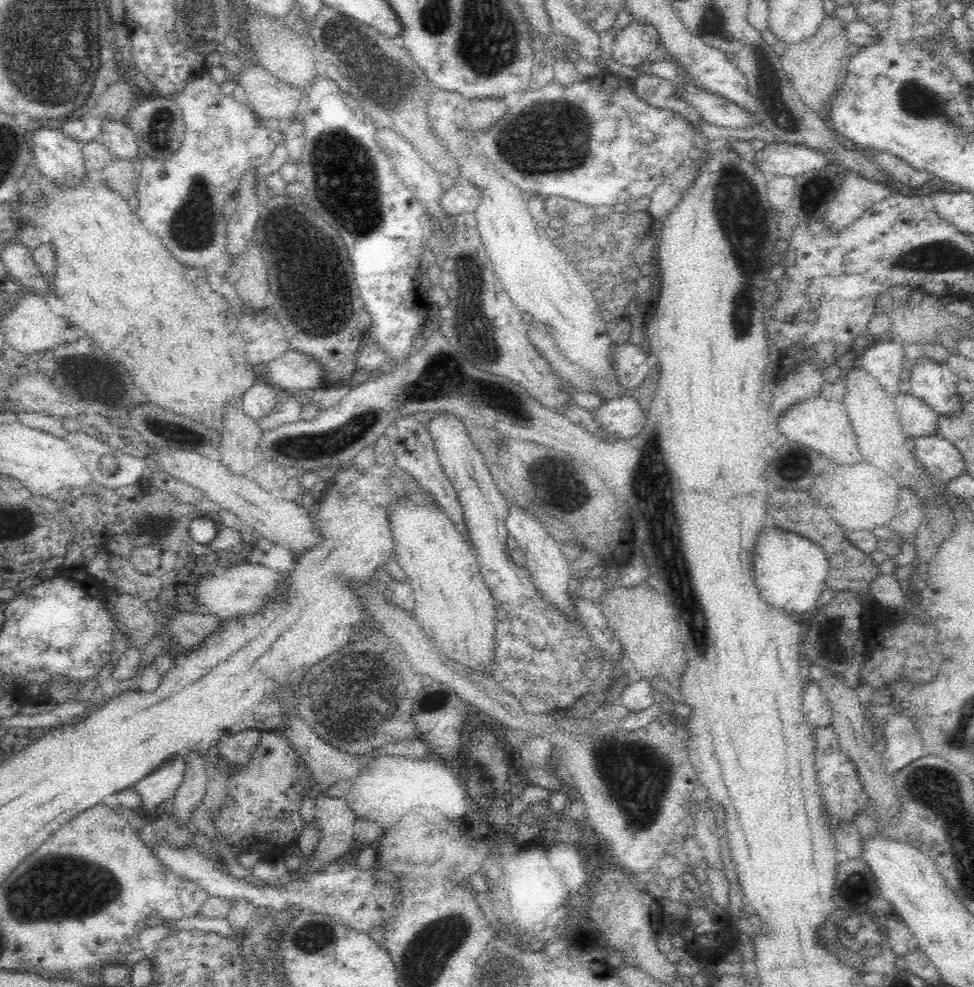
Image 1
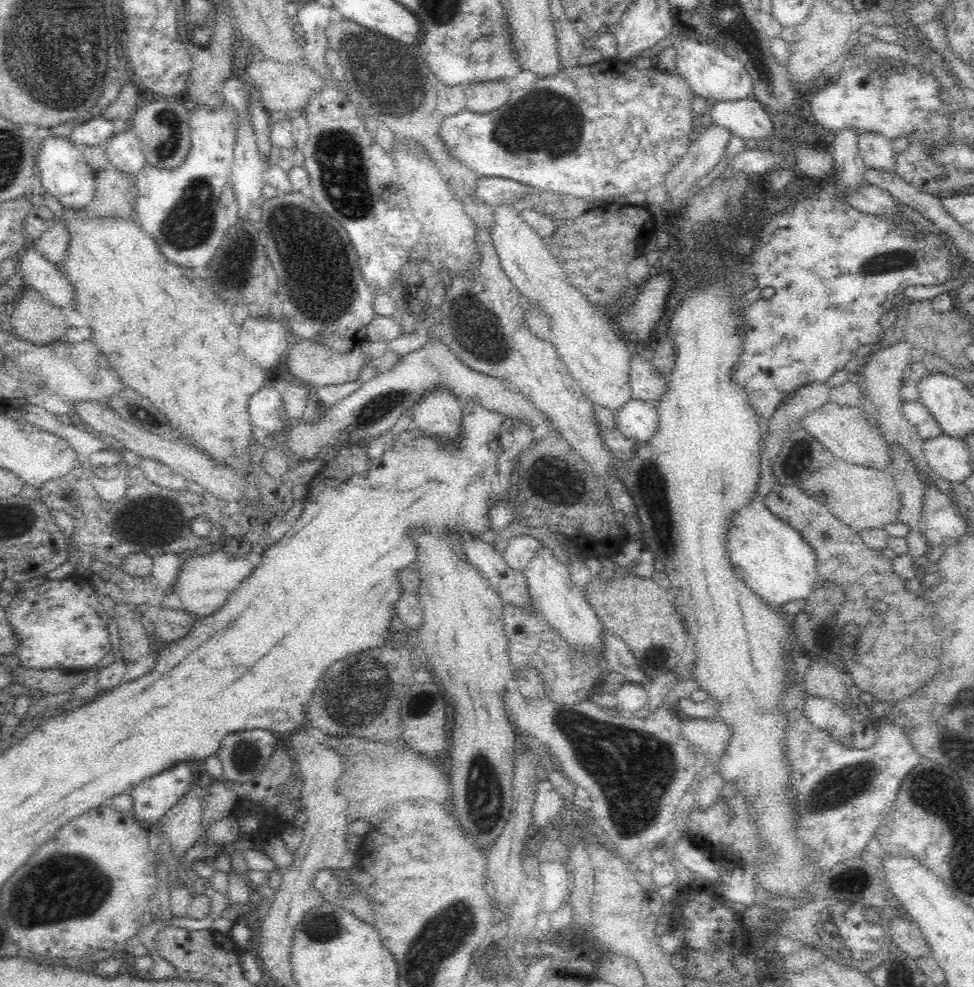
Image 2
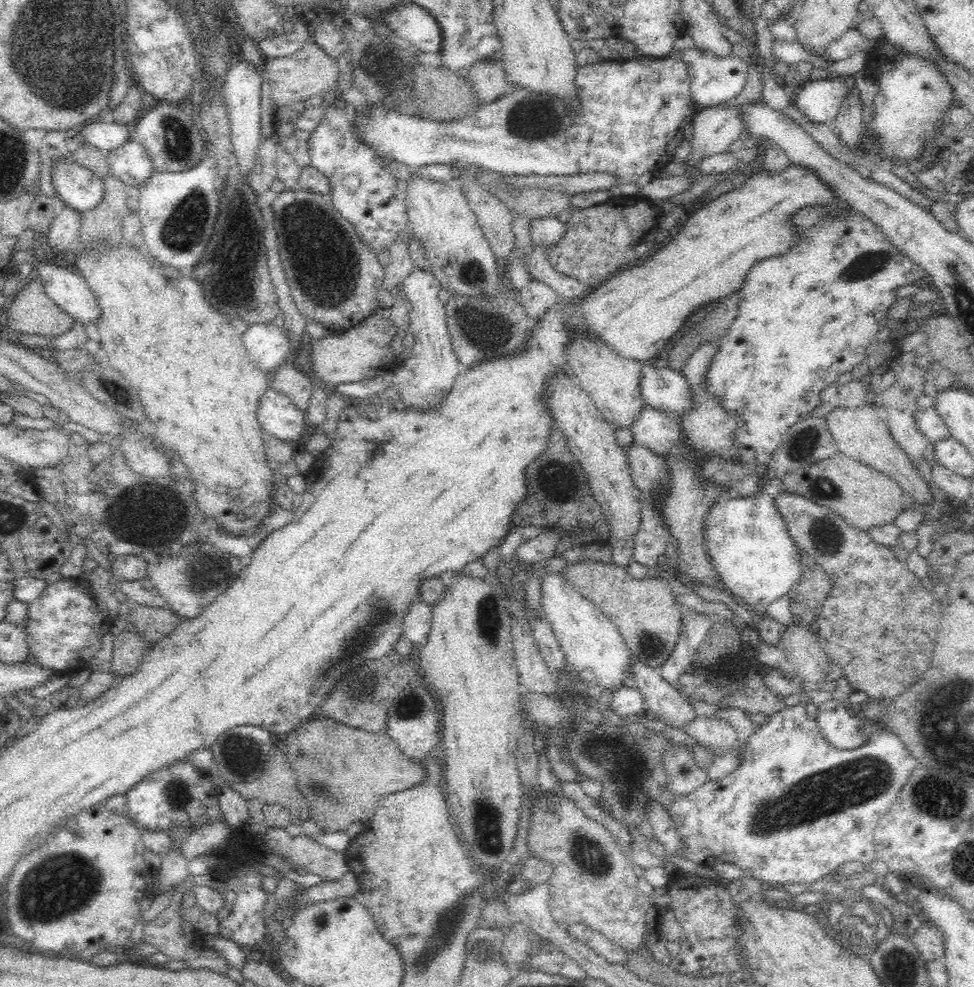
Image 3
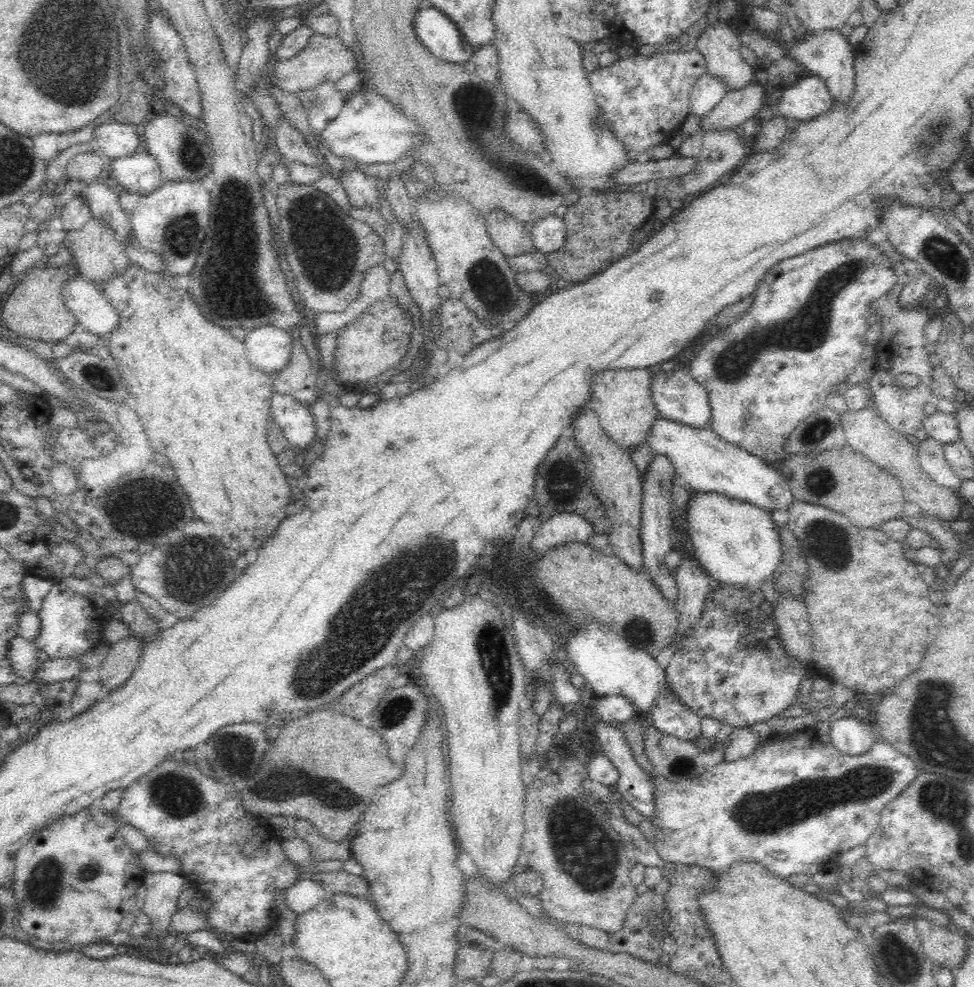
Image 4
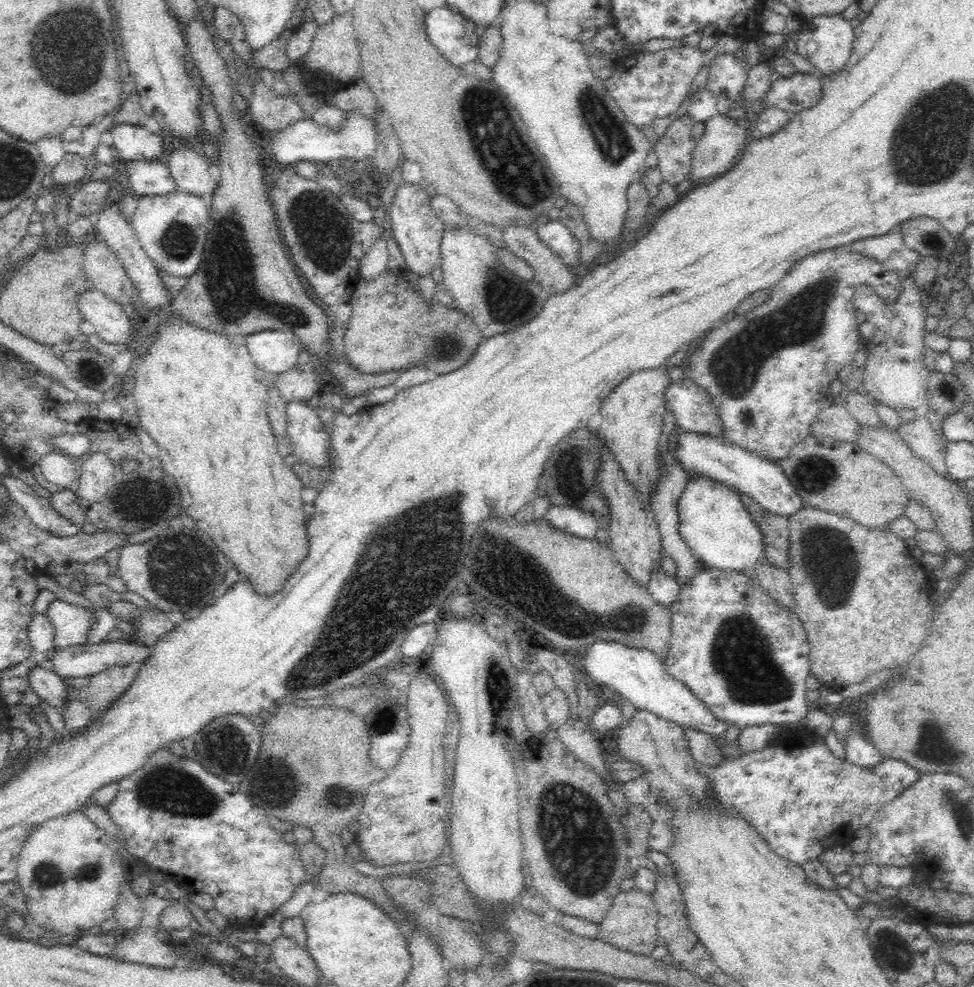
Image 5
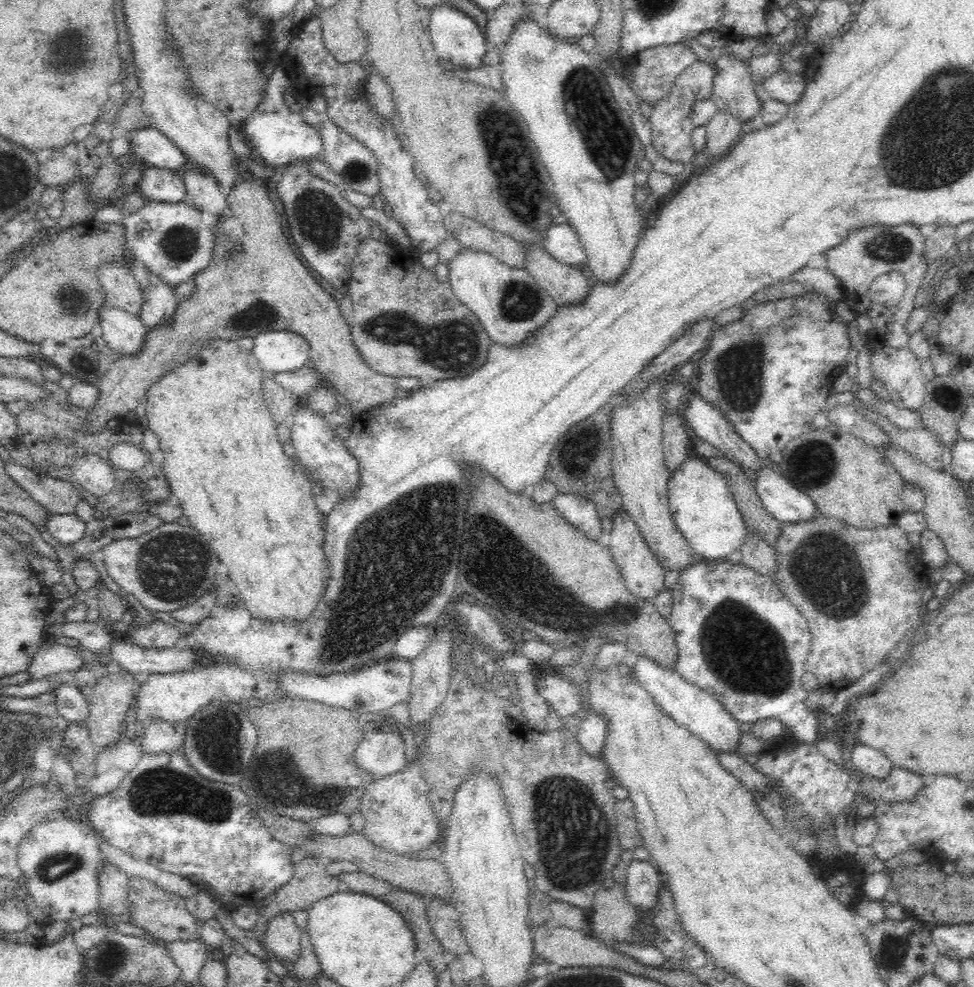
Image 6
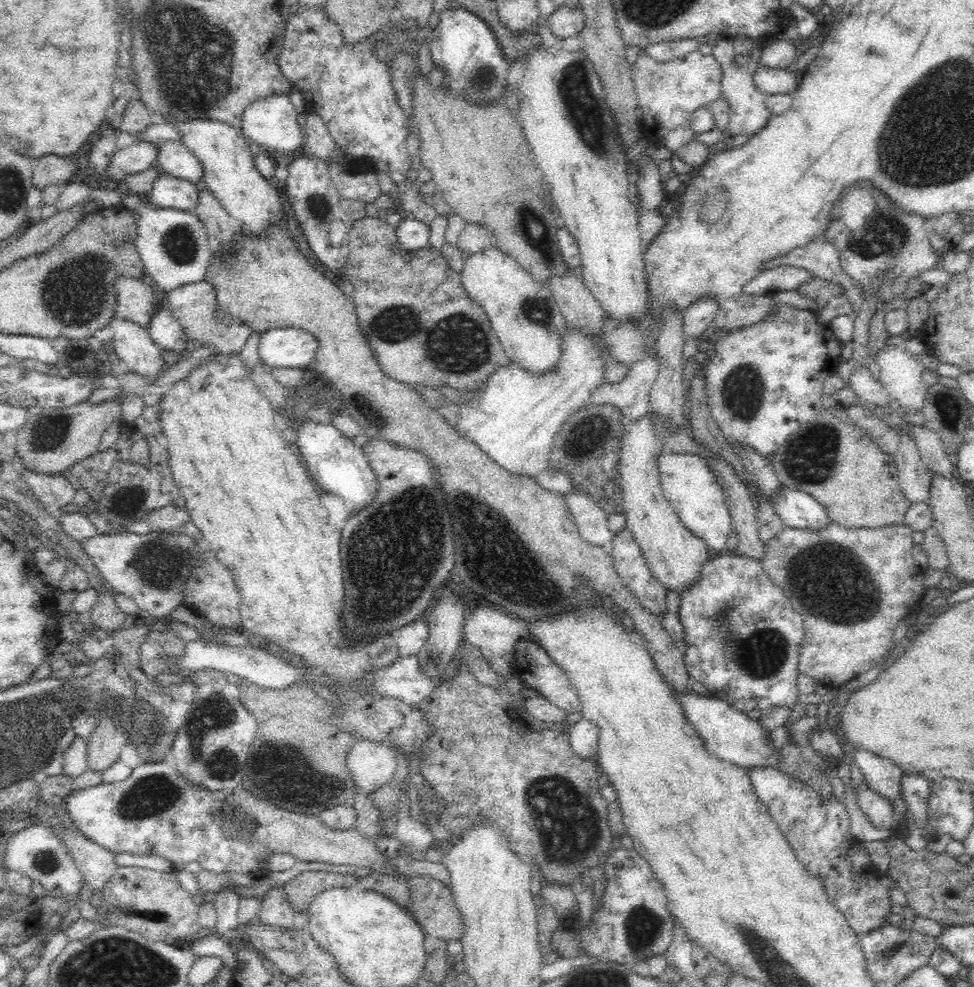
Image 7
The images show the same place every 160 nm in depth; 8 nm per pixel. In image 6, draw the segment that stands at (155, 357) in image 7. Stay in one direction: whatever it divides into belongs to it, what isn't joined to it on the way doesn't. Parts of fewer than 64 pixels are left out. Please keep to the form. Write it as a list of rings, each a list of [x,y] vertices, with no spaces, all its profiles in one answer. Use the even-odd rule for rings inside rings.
[[[103,303],[98,308],[98,317],[102,328],[101,337],[114,353],[124,357],[142,350],[147,326],[138,316]]]

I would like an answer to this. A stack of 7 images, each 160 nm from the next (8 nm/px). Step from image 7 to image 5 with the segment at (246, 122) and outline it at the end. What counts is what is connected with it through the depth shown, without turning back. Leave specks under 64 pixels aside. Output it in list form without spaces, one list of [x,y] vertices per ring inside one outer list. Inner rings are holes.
[[[359,112],[344,114],[344,121],[338,126],[338,130],[332,130],[326,125],[315,124],[311,119],[296,121],[279,133],[270,133],[271,145],[268,152],[274,156],[274,160],[281,164],[294,166],[300,161],[312,161],[326,163],[335,159],[352,158],[354,161],[364,161],[372,158],[377,149],[377,132],[375,120],[364,116]],[[271,146],[271,148],[269,148]]]

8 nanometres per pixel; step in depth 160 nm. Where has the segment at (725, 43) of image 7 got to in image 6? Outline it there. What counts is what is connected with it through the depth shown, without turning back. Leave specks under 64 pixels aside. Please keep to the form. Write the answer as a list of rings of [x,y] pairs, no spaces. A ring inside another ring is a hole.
[[[728,56],[720,64],[715,64],[711,99],[720,111],[729,112],[741,121],[759,114],[761,103],[754,93],[752,75],[746,62]]]

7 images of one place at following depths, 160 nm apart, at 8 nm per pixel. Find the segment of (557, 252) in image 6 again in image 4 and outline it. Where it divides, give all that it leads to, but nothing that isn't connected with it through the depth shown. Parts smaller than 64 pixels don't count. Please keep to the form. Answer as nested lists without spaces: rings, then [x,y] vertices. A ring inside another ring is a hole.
[[[555,214],[532,222],[529,230],[534,248],[544,253],[551,253],[562,248],[567,239],[564,219]]]

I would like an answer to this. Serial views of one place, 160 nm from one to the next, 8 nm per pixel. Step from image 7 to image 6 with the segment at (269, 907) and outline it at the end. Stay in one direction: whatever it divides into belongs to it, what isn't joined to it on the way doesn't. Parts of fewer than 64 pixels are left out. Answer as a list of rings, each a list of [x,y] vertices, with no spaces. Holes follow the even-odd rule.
[[[290,912],[274,916],[266,928],[266,948],[285,966],[291,967],[302,955],[300,936],[302,930],[295,924]]]

